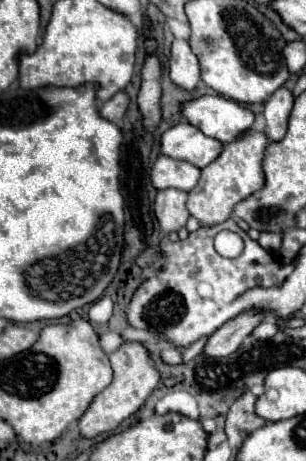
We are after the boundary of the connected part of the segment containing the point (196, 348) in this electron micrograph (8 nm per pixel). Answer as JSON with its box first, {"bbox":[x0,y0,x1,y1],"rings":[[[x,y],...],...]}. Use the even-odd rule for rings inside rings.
{"bbox":[182,337,206,363],"rings":[[[204,337],[204,339],[200,339],[200,341],[196,341],[194,345],[186,347],[186,349],[182,351],[182,361],[184,361],[184,363],[188,363],[190,359],[198,357],[198,355],[200,355],[200,351],[202,351],[202,347],[204,347],[204,343],[206,343],[206,337]]]}

